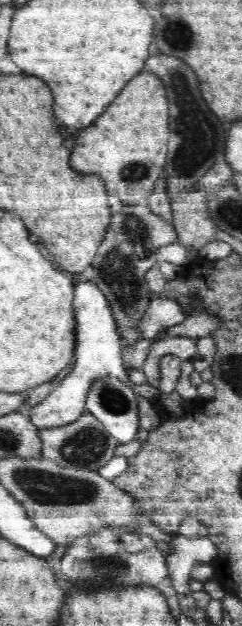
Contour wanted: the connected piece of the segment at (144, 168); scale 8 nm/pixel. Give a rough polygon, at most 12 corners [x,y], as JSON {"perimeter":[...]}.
{"perimeter":[[137,74],[77,136],[77,172],[142,204],[164,175],[163,82]]}

